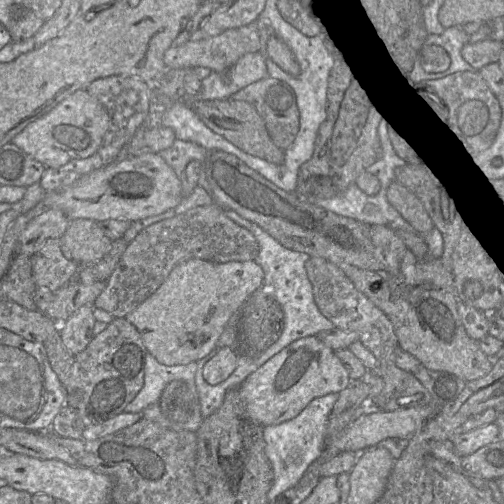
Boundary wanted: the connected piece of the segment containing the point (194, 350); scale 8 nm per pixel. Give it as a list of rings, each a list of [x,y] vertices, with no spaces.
[[[190,259],[177,265],[163,284],[124,318],[138,330],[146,350],[160,364],[186,365],[197,362],[217,348],[229,319],[263,283],[263,270],[255,261],[215,263]]]

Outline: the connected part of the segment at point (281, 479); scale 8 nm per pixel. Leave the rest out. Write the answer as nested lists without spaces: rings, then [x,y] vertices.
[[[336,393],[316,398],[295,418],[263,428],[265,451],[274,473],[273,484],[267,493],[268,501],[272,501],[281,493],[295,486],[308,467],[320,457],[327,444],[328,418],[337,398]]]

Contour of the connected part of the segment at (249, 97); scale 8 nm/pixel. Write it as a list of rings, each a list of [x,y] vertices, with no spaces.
[[[268,76],[242,88],[231,99],[246,101],[255,106],[264,119],[271,140],[277,147],[285,150],[295,141],[300,129],[300,113],[296,93],[286,82]]]

